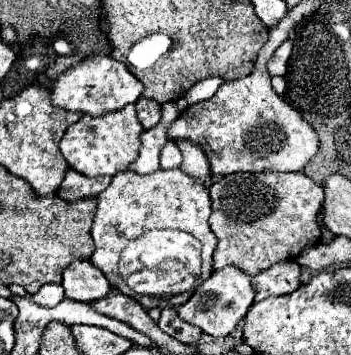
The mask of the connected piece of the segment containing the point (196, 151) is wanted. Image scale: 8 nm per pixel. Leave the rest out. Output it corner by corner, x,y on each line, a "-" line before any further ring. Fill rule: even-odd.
178,140
178,148
184,156
184,162
182,162
180,170
184,174
196,178
198,182
204,182
204,178
210,176
210,164
208,164
208,158
202,152
202,148
192,144
190,140

